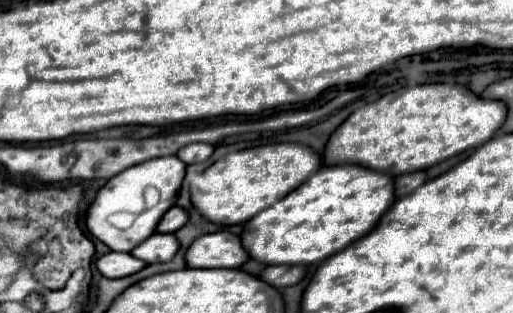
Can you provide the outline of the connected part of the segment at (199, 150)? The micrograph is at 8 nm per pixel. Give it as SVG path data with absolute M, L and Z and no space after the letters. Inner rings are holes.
M190 143L186 147L182 147L176 155L186 163L186 165L192 165L192 163L200 163L200 161L206 161L210 155L212 155L214 147L210 143Z

